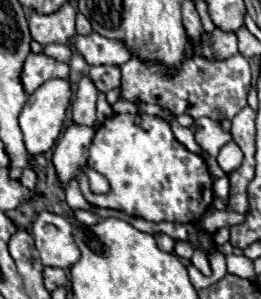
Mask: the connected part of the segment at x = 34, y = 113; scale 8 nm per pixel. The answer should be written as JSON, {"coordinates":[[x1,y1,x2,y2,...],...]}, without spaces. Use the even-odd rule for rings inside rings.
{"coordinates":[[48,79,30,95,30,99,26,101,26,105,20,113,20,129,24,133,24,143,26,143,26,149,30,155,46,153,48,149,52,149,52,145,56,143,56,139,62,133,70,97,72,97,72,91,70,91,68,79]]}

